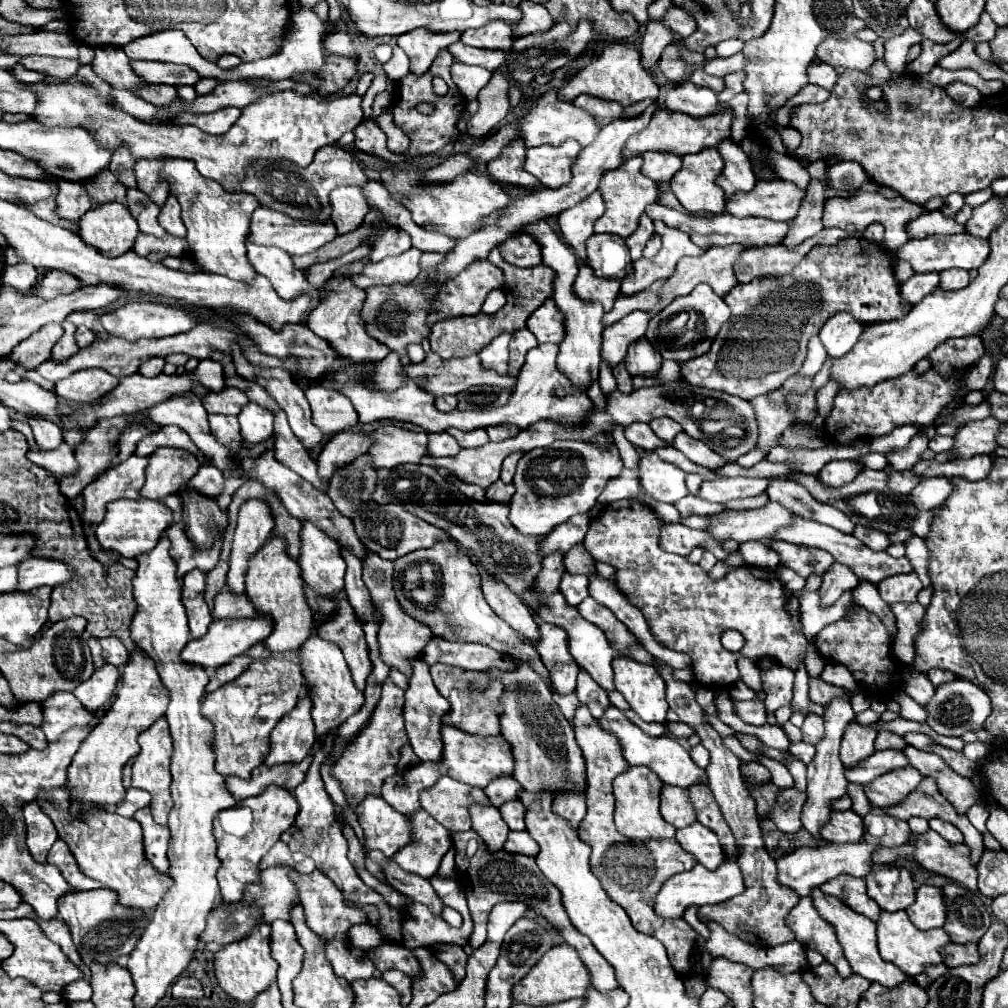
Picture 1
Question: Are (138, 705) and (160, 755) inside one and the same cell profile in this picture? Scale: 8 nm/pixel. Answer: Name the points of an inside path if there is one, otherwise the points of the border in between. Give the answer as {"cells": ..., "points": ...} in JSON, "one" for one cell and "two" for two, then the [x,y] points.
{"cells":"two","points":[[133,759],[141,751],[140,744],[138,743],[140,733],[143,733],[150,725],[153,725],[160,717],[165,716]]}

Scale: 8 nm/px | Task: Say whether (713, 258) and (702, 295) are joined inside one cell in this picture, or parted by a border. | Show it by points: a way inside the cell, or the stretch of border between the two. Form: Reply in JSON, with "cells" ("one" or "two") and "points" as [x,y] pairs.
{"cells":"two","points":[[656,315],[668,307],[672,301],[675,301],[676,297],[689,295],[694,290],[694,287],[701,284],[709,285],[716,295],[724,298]]}

